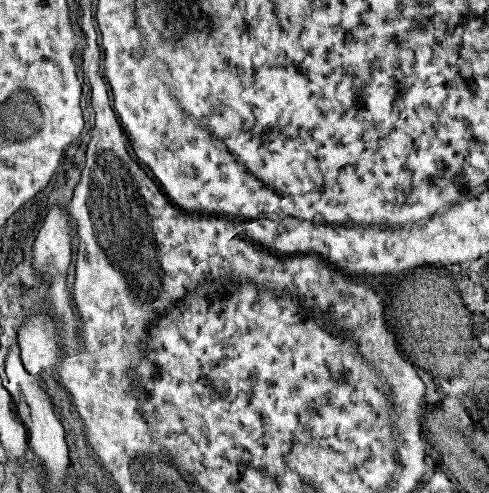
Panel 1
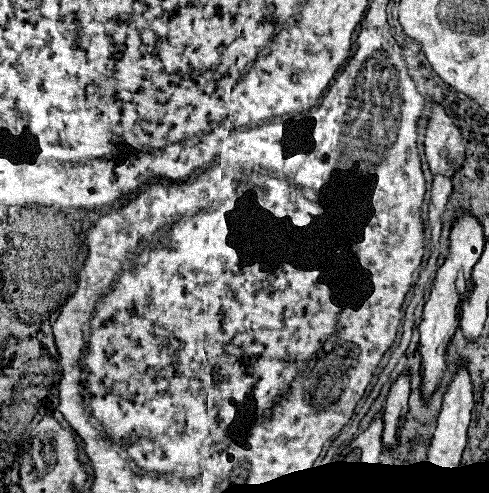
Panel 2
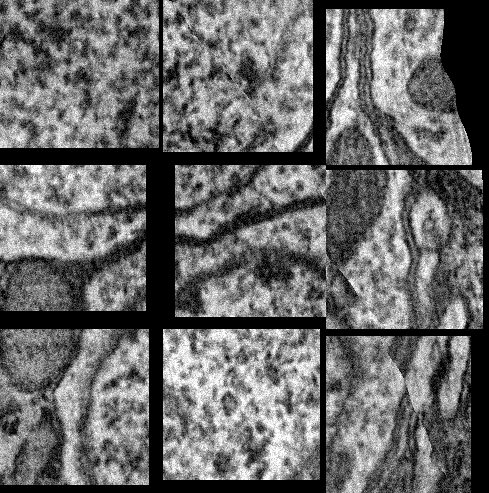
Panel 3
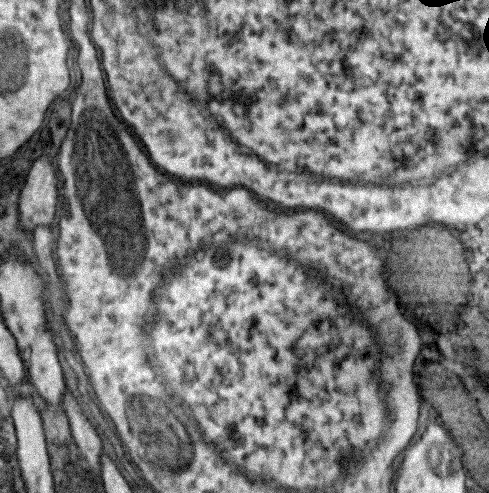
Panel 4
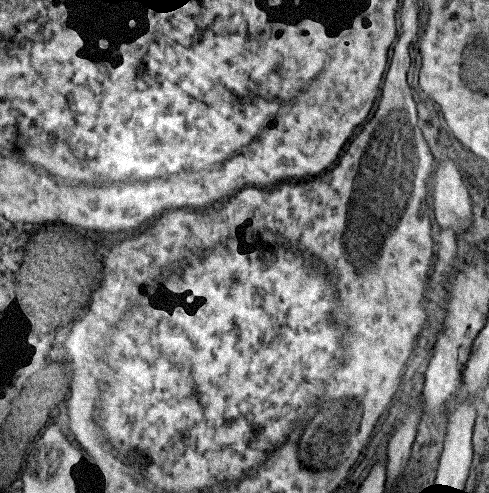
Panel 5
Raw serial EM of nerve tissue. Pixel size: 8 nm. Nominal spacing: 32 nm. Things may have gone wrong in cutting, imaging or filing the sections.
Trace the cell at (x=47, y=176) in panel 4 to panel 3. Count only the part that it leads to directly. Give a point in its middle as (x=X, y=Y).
(x=432, y=229)

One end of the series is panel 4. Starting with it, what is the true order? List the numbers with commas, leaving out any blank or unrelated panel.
4, 5, 1, 2, 3

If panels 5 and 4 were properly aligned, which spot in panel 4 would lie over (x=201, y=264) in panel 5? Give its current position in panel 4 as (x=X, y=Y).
(x=287, y=264)

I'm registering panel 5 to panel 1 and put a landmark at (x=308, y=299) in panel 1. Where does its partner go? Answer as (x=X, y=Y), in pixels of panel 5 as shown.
(x=176, y=252)

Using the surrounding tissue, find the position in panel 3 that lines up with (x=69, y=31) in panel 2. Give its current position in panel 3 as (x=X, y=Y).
(x=78, y=89)

